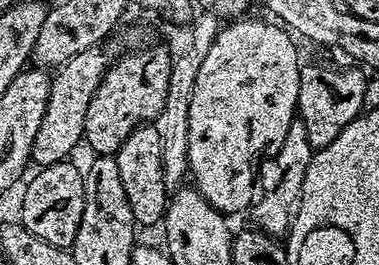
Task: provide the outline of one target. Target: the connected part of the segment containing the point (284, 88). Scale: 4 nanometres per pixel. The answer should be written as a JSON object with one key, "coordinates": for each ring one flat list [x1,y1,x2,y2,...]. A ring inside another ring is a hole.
{"coordinates":[[242,16,220,27,210,52,200,65,190,104,188,173,196,190,226,216,234,216,240,210,248,211,252,207,261,164,266,158,275,157,283,145,287,128,291,128,295,121,299,96,302,63,297,62,294,35,276,21,264,22,261,18,249,17]]}

